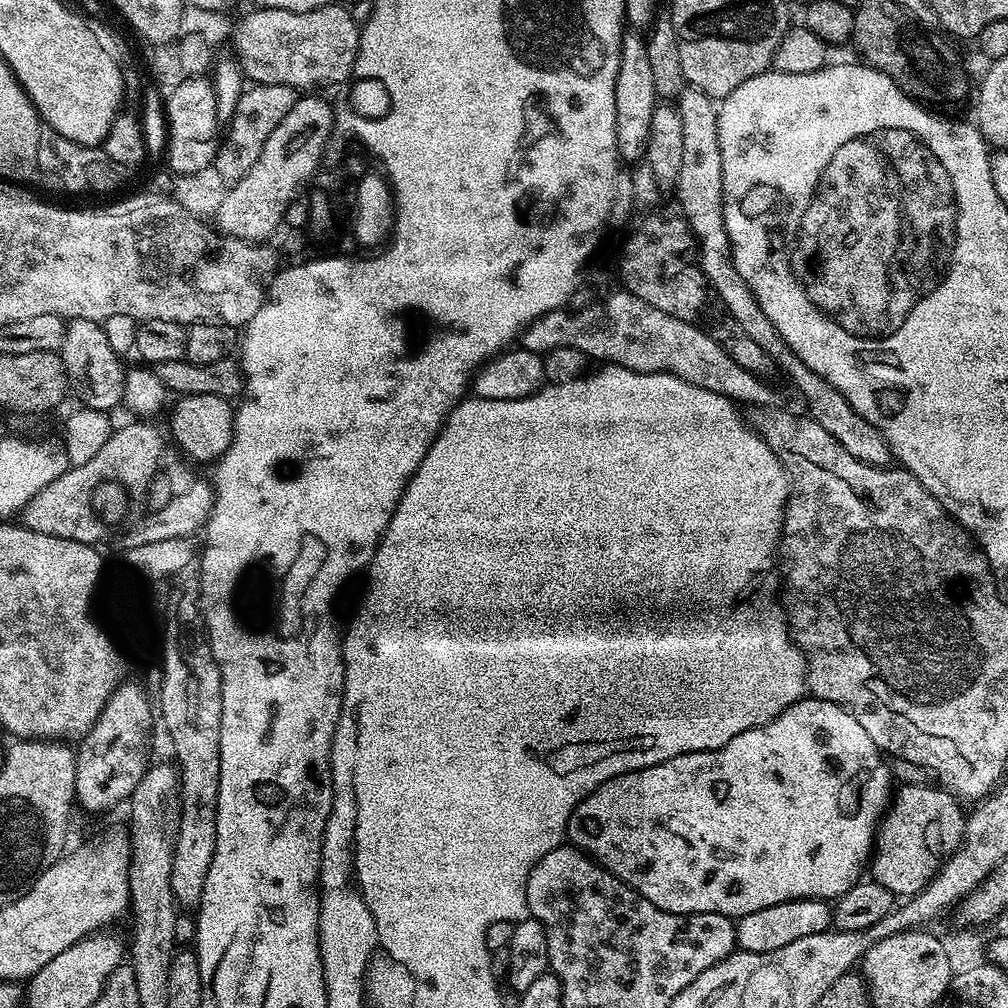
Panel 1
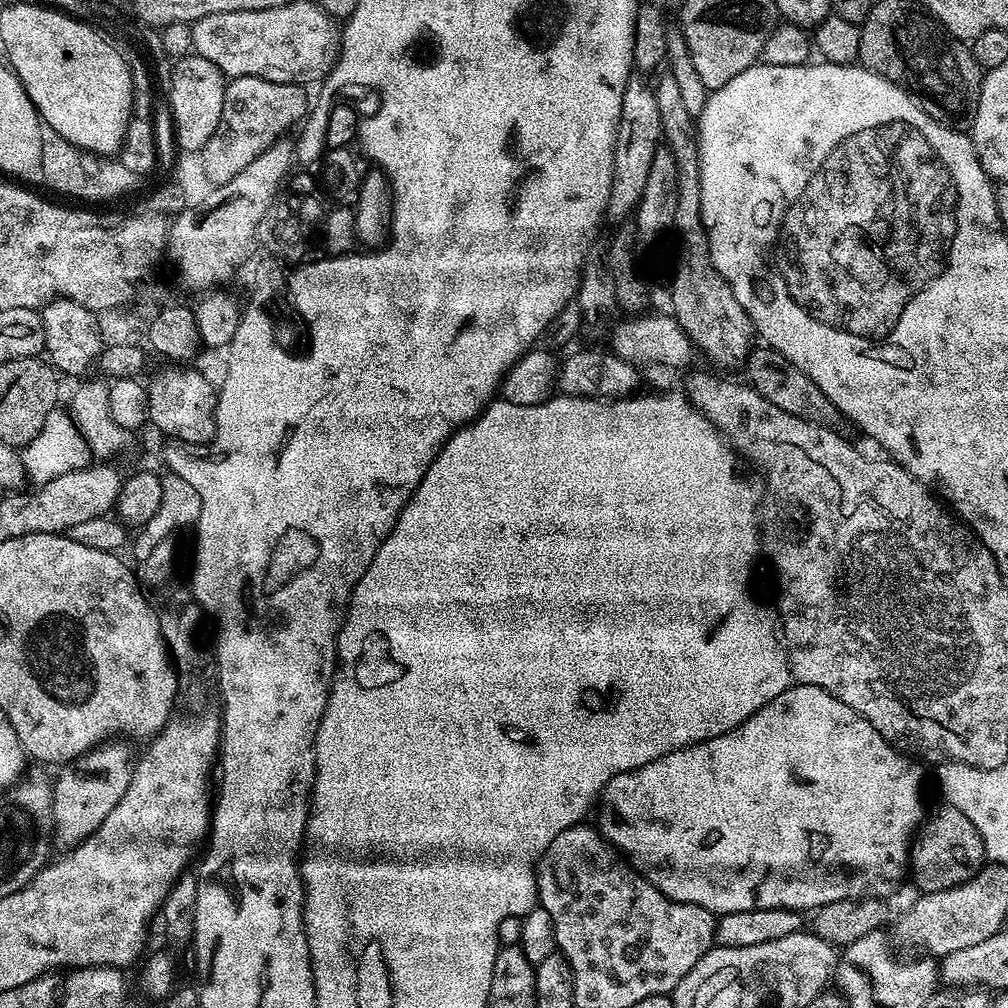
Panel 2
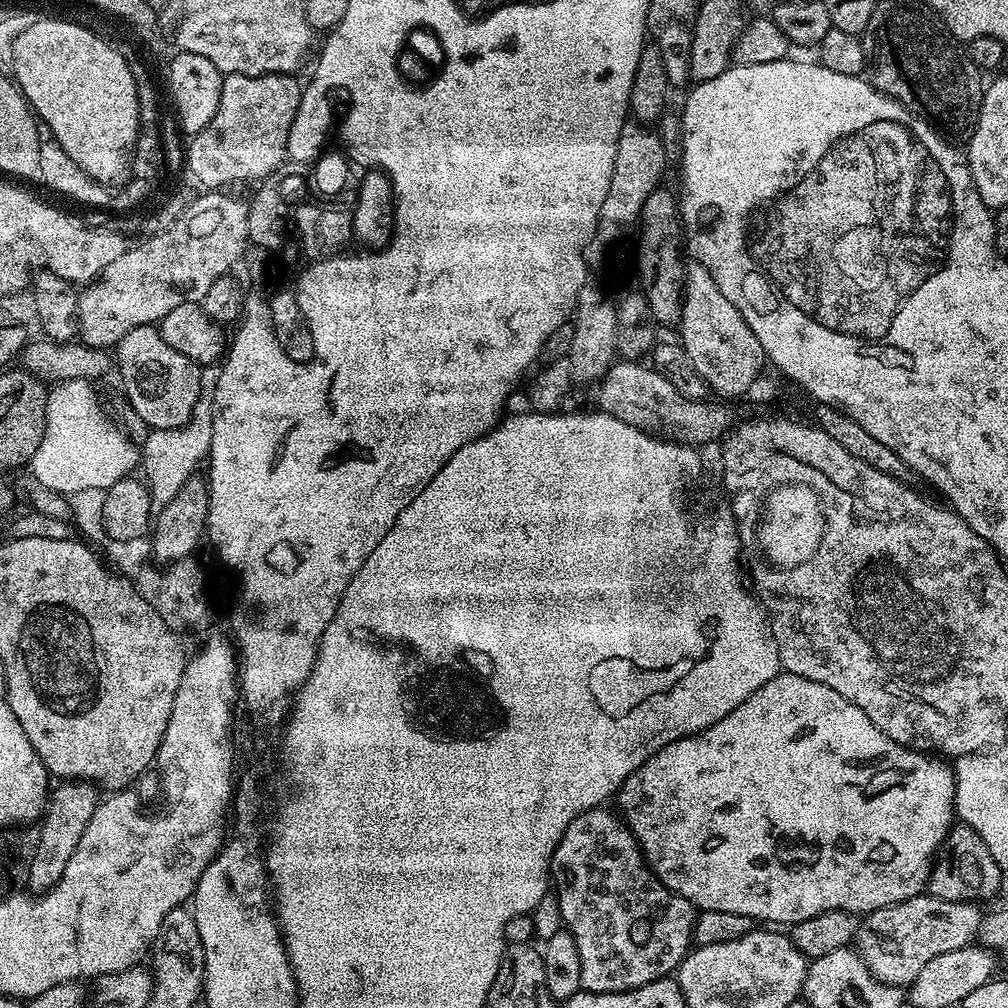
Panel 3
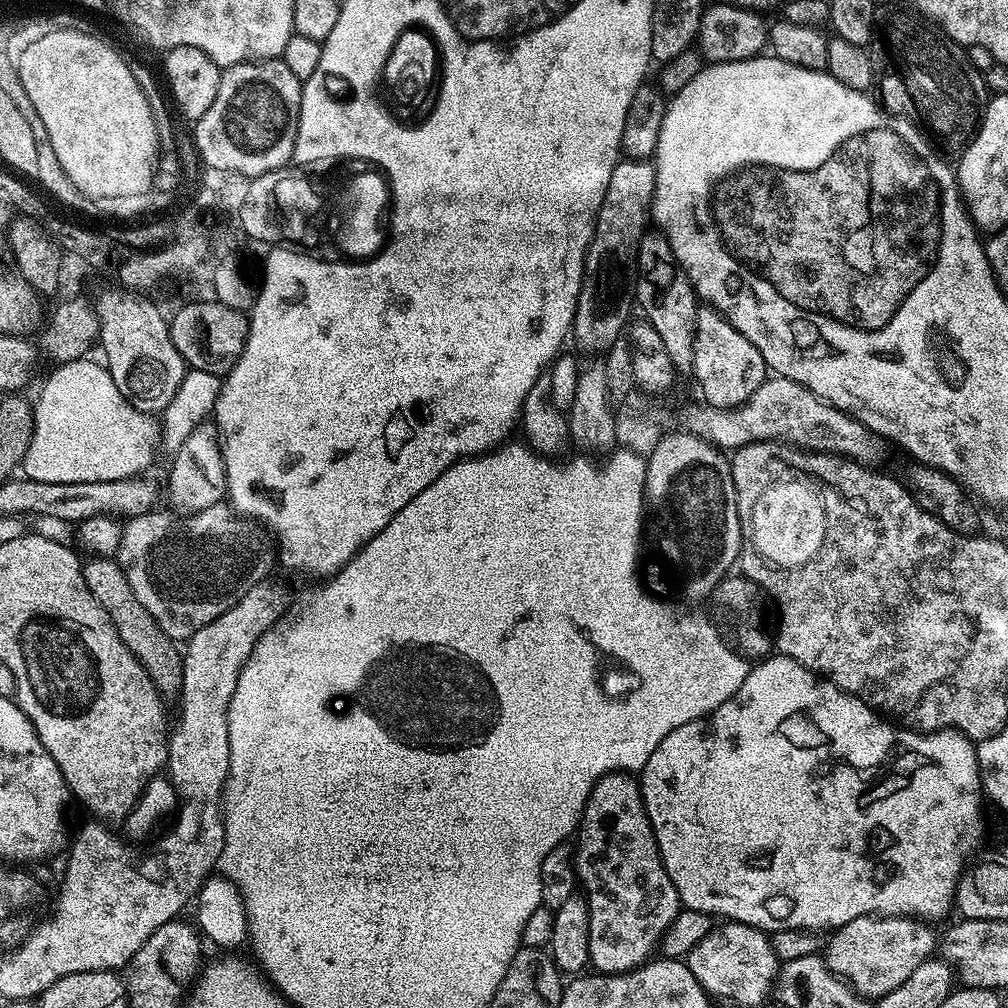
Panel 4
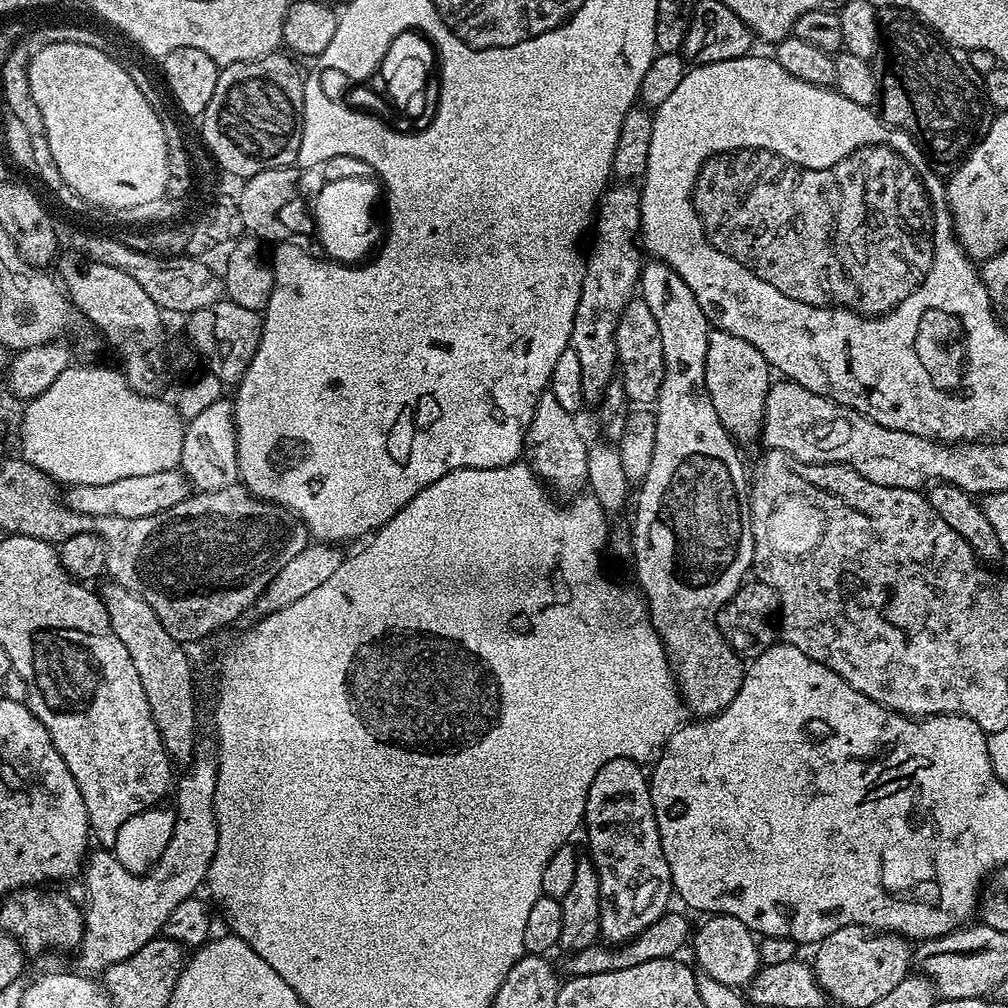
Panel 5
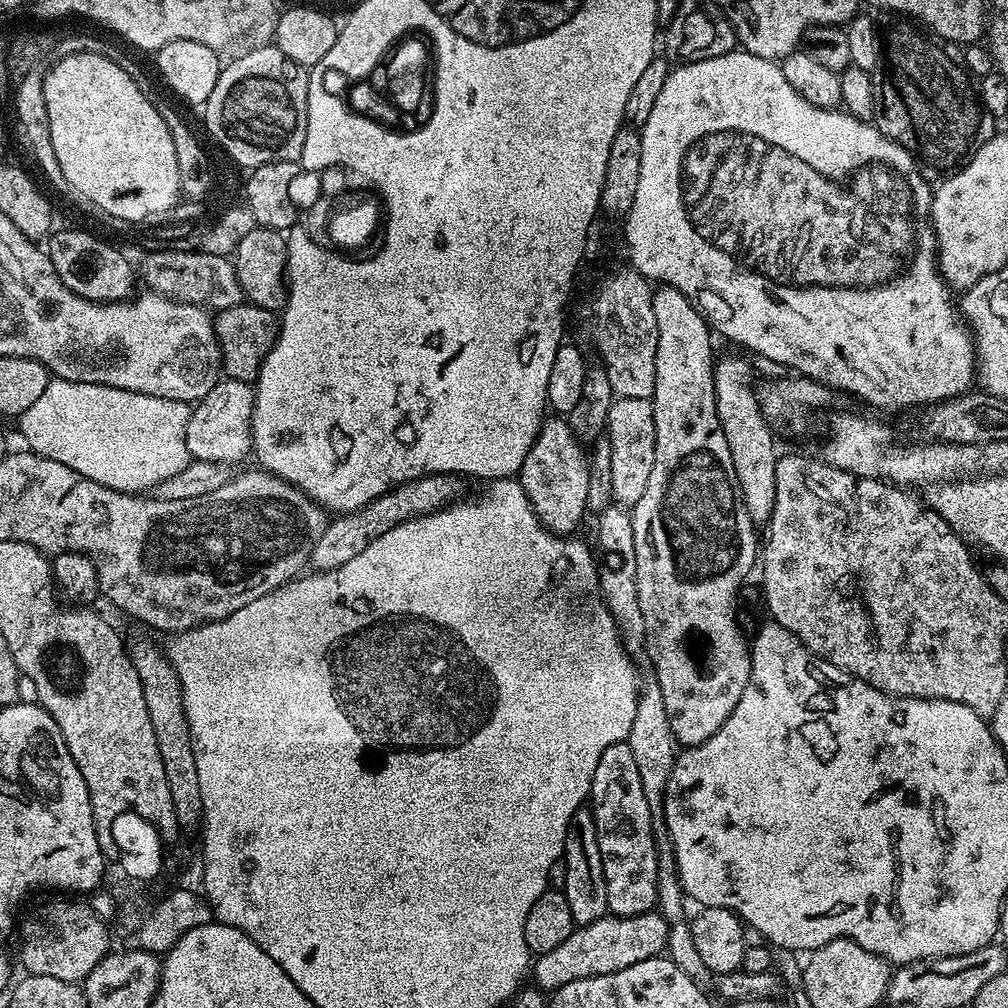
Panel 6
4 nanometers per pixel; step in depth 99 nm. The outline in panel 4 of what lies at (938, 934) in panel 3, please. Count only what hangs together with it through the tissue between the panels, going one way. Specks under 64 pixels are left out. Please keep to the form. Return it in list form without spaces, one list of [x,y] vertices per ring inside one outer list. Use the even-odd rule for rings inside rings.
[[[863,916],[844,923],[831,936],[824,957],[828,968],[847,979],[862,996],[878,1000],[910,978],[922,962],[937,951],[938,936],[932,933],[931,923],[905,916]]]

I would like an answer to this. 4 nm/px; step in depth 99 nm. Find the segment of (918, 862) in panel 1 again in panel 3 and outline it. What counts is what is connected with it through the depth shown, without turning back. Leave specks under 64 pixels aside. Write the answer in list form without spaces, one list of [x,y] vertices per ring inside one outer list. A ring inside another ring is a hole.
[[[957,823],[952,831],[944,839],[943,845],[932,865],[932,873],[927,876],[927,891],[933,896],[943,900],[966,900],[969,902],[981,902],[988,900],[1000,888],[1000,872],[1002,865],[994,860],[986,842],[968,824]]]

